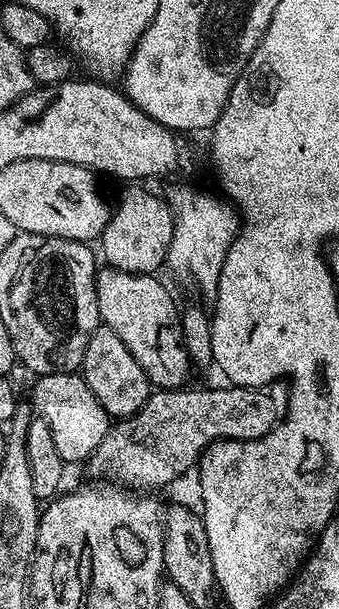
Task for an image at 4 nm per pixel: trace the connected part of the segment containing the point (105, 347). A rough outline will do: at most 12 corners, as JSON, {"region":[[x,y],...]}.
{"region":[[99,327],[79,373],[113,419],[147,403],[149,377],[115,331]]}

